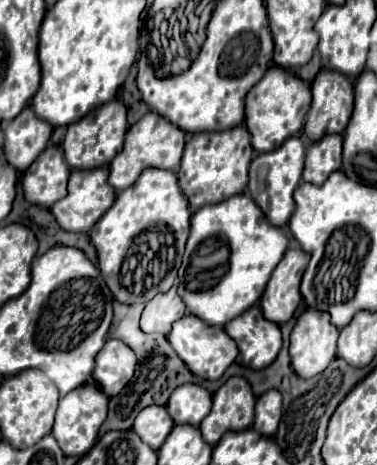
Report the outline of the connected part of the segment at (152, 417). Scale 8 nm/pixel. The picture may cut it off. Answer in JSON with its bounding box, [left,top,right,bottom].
[133,405,173,449]

